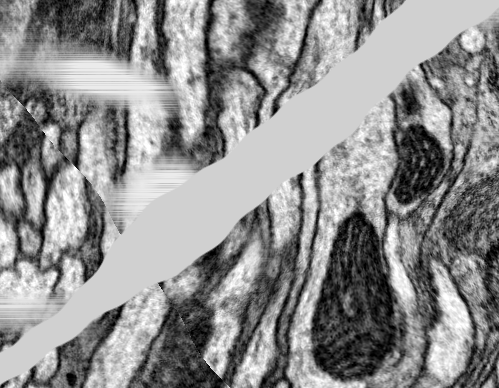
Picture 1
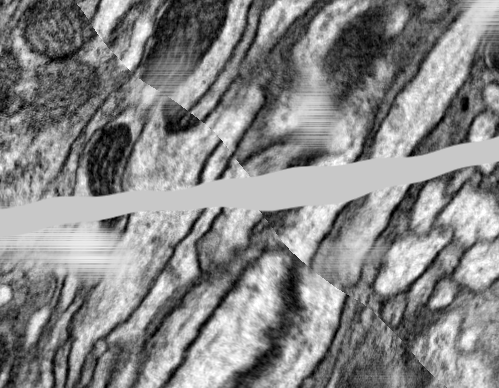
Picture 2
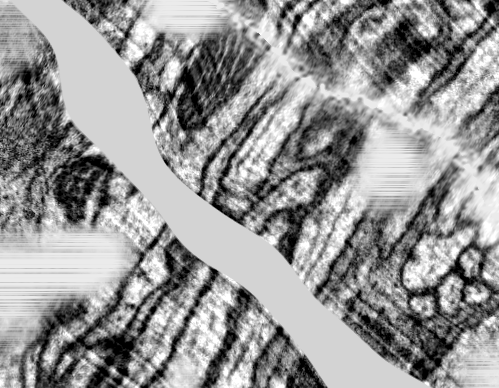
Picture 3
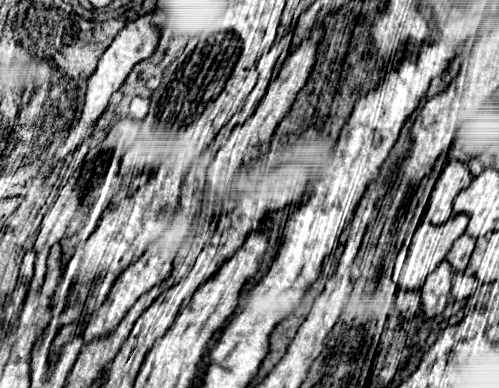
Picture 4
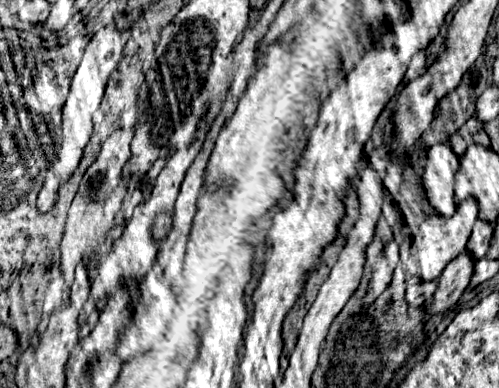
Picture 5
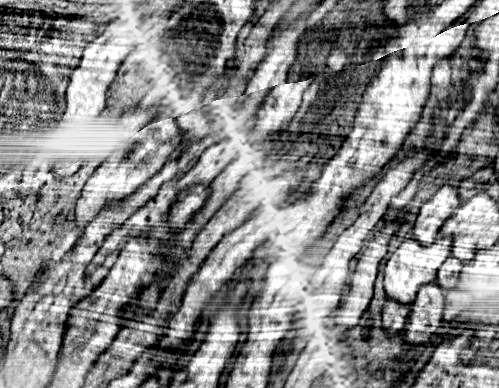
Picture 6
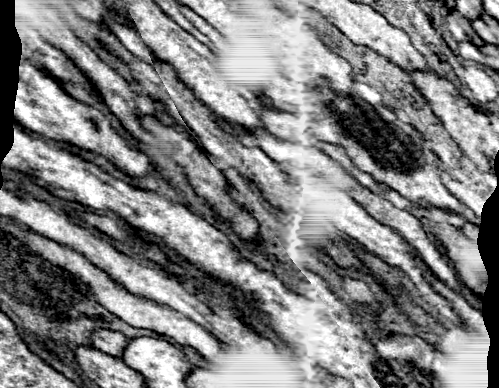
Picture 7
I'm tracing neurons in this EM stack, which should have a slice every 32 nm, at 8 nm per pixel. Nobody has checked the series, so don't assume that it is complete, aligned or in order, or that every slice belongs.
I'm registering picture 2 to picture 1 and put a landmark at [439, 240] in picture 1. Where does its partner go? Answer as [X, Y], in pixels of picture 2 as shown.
[107, 79]

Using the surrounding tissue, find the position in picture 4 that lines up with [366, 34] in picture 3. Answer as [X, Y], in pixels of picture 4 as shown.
[362, 33]

